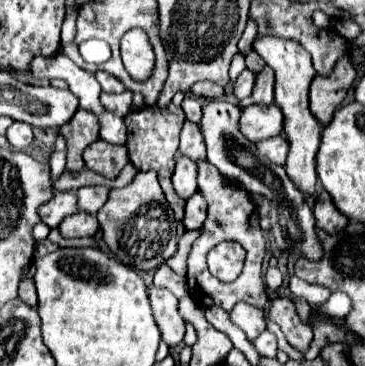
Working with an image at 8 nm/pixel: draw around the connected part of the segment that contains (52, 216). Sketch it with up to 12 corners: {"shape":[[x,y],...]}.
{"shape":[[56,192],[38,210],[40,220],[50,228],[74,212],[78,200],[74,192]]}

